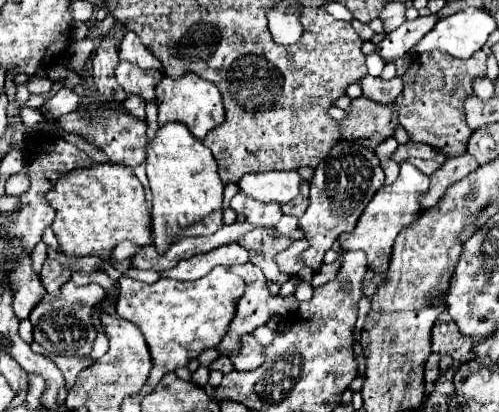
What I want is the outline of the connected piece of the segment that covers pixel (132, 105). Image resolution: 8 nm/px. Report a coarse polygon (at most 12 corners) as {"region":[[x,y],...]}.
{"region":[[128,95],[122,101],[128,113],[146,119],[144,99],[138,95]]}

